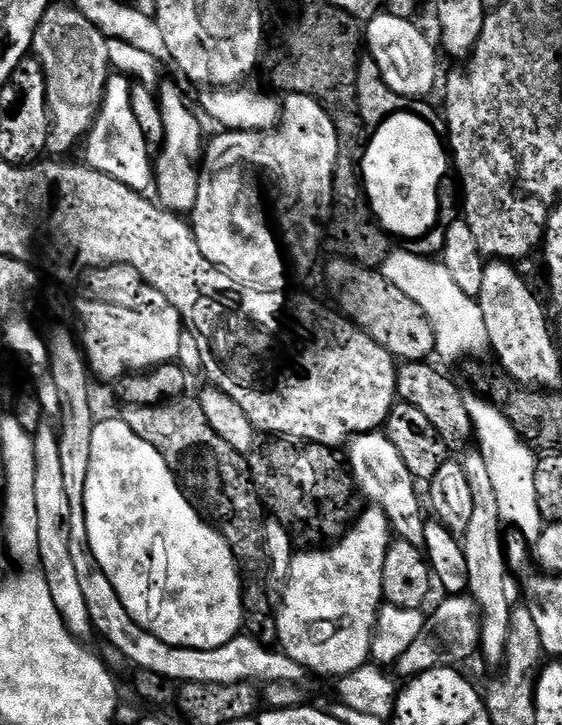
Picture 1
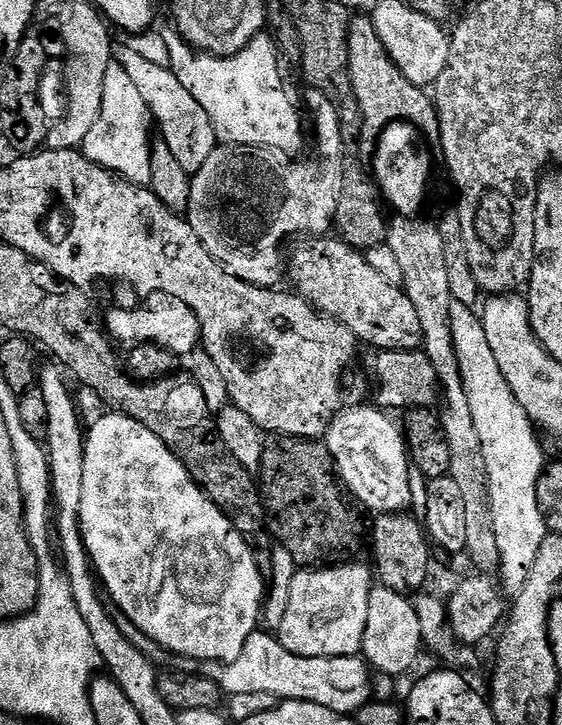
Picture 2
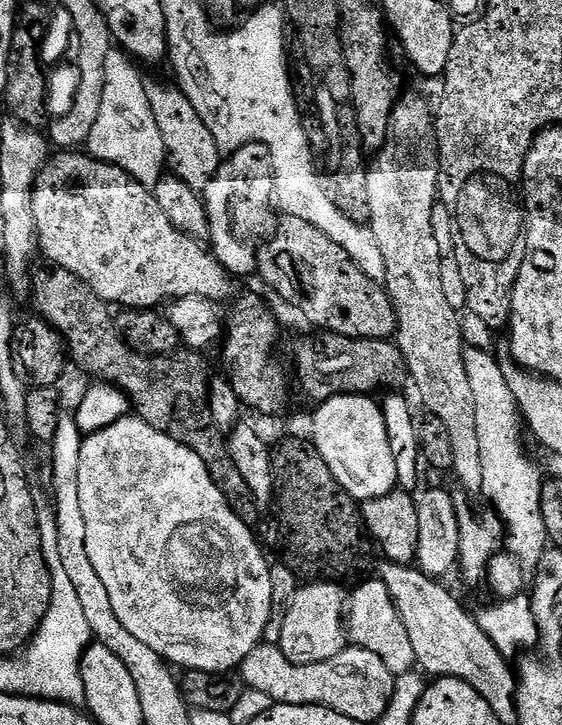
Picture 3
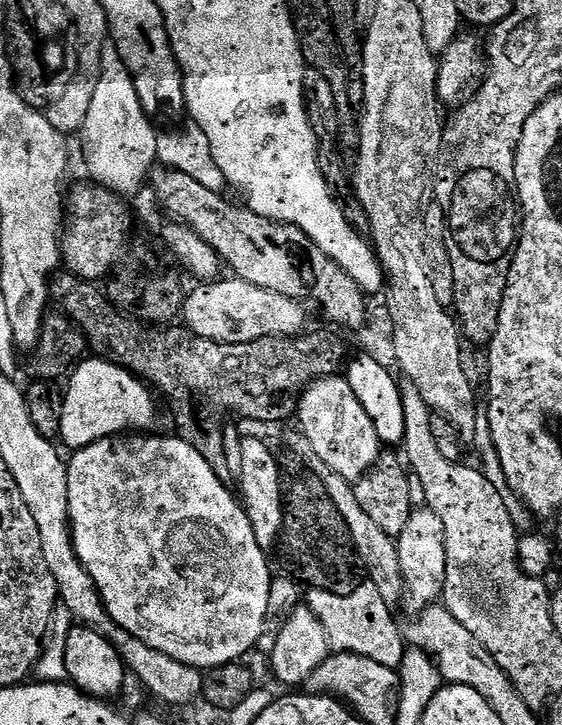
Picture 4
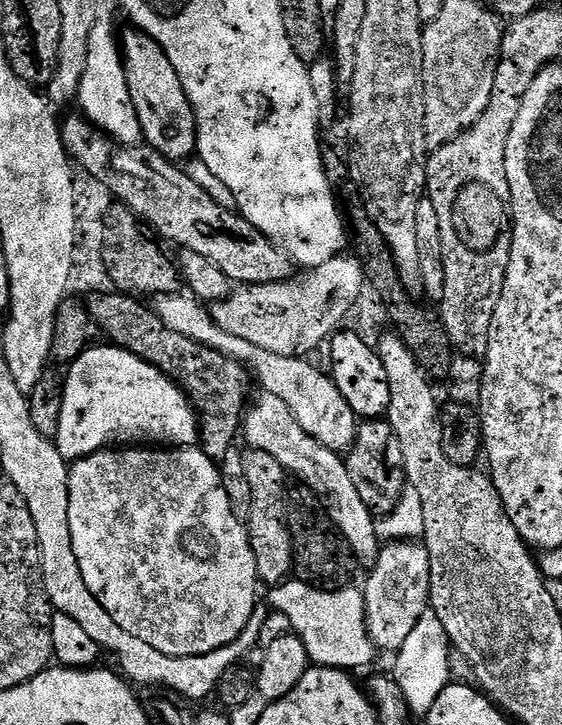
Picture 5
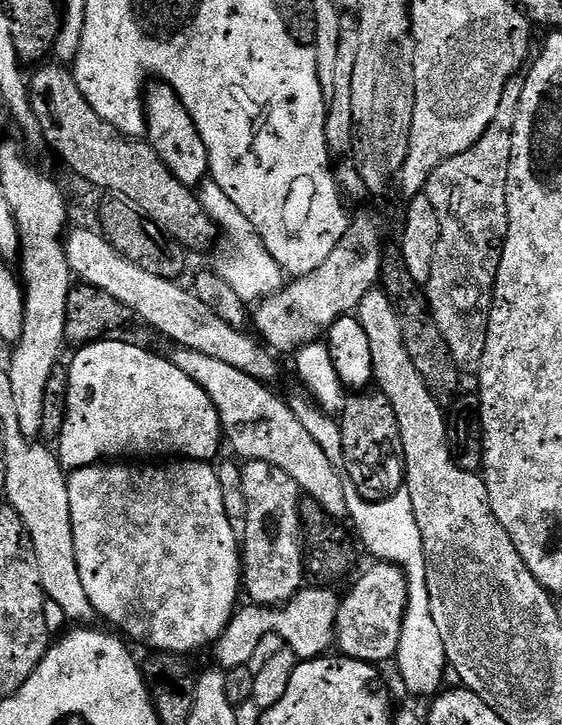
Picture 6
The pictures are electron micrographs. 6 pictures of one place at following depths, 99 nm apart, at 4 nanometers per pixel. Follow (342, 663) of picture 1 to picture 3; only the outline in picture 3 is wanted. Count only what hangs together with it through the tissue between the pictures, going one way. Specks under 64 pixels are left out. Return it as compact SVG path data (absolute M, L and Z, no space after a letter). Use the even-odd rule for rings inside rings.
M308 582L297 587L283 609L278 646L295 664L334 658L346 646L346 592L336 582Z

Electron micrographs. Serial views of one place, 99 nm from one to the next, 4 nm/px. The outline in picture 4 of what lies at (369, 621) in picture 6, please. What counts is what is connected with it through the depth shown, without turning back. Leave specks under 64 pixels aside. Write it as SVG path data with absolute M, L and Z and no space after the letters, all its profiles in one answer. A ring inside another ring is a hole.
M427 506L417 507L410 514L410 522L395 537L398 566L402 581L402 605L411 614L419 614L431 608L441 599L444 590L444 571L446 570L446 546L442 518Z

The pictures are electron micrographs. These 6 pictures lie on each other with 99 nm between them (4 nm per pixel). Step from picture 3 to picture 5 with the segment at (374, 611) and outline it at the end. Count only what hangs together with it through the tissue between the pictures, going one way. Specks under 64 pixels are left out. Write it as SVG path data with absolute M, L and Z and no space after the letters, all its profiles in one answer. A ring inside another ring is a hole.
M289 578L269 592L272 593L268 596L268 608L287 616L291 631L306 646L308 659L313 665L357 670L378 656L378 649L368 633L364 594L359 587L325 590Z

